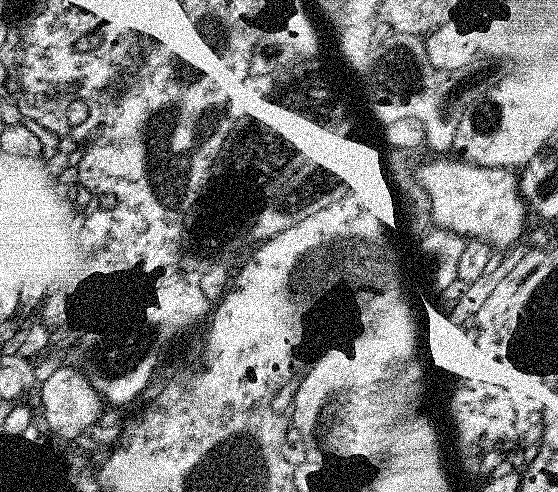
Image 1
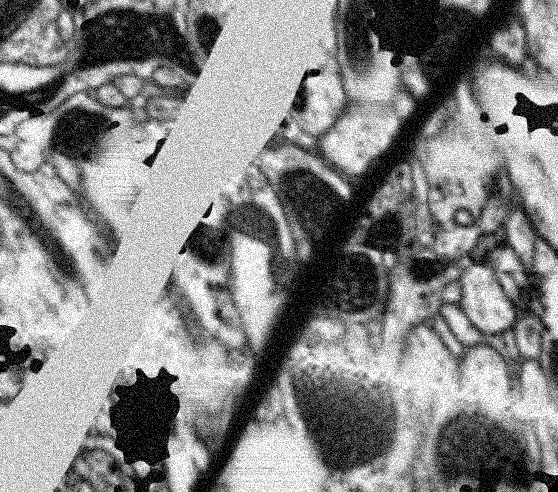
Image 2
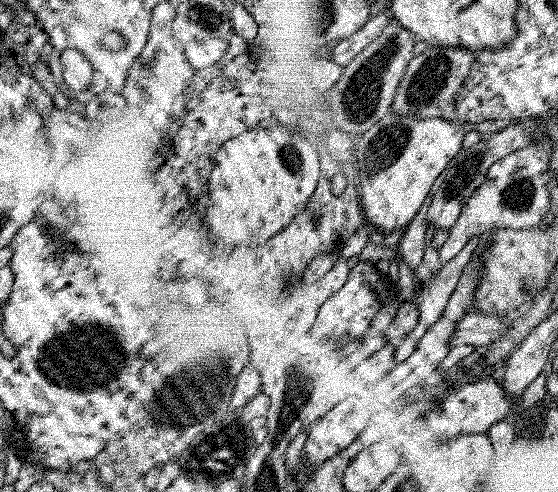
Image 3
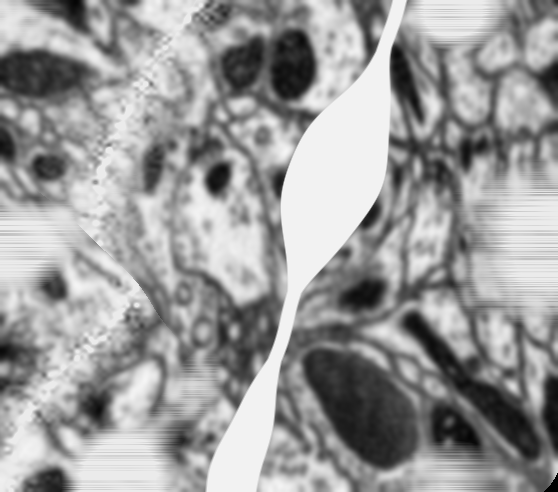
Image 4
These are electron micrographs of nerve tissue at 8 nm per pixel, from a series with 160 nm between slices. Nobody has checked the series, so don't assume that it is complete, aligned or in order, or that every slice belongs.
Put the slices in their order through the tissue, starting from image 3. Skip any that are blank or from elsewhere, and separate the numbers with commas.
3, 4, 2, 1

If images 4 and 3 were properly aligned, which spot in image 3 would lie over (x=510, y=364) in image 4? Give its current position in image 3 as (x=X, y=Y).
(x=305, y=465)

